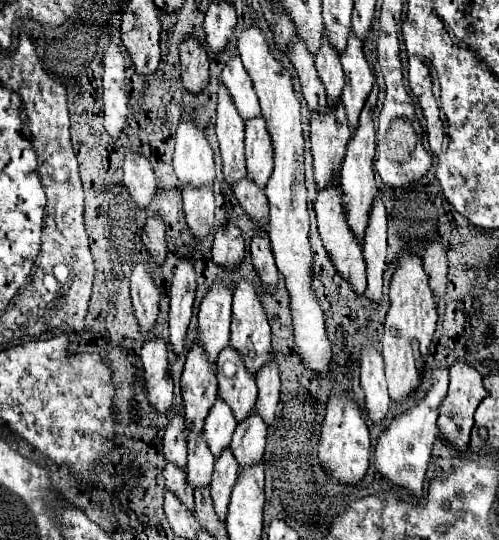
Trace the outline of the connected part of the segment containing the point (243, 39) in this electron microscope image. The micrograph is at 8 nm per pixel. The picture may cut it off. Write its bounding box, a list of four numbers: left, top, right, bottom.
[237,26,331,372]

